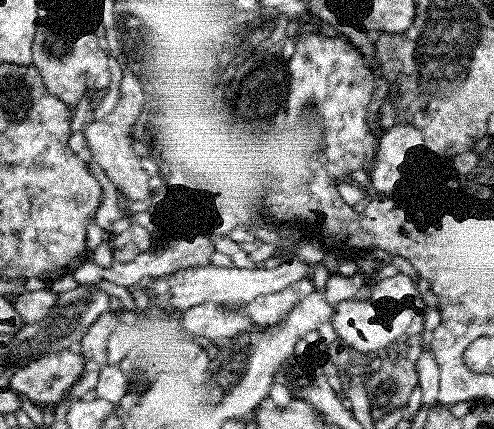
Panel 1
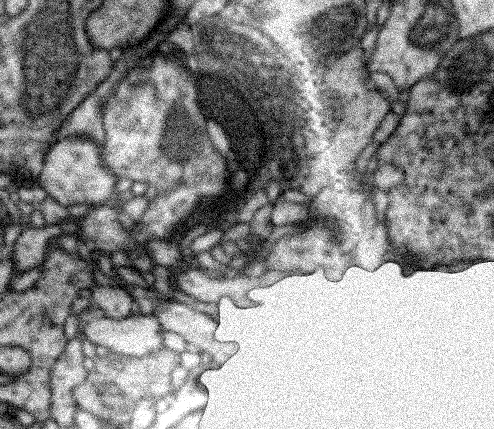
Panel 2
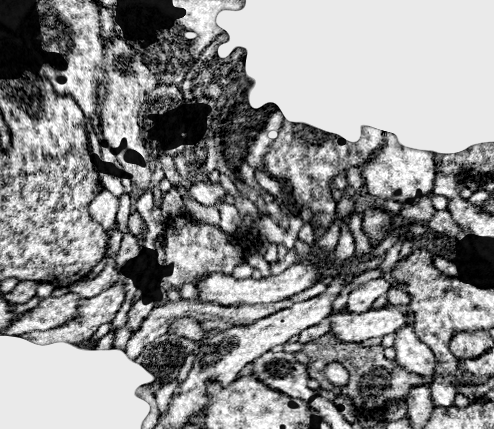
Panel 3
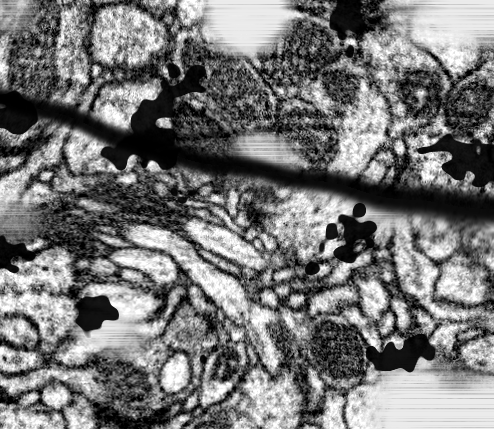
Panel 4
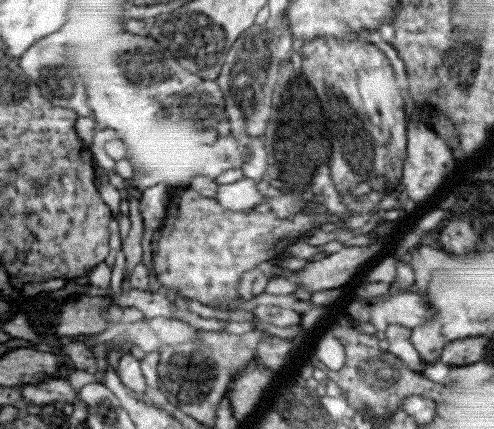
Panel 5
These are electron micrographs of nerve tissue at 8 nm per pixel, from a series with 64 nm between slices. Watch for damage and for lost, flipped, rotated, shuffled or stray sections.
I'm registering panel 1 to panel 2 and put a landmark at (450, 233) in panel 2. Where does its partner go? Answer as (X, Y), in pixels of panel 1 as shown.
(18, 247)

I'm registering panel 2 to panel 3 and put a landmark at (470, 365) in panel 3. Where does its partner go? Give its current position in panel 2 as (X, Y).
(14, 378)

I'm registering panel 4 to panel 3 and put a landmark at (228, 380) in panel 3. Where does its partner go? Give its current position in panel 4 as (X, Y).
(272, 382)

